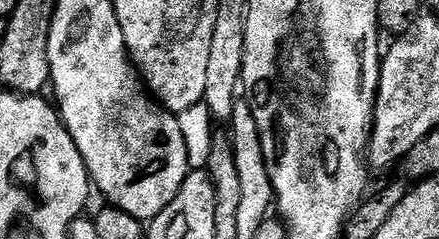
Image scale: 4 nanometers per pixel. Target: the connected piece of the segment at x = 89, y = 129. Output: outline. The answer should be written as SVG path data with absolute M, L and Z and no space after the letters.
M111 16L103 24L105 30L111 30L105 34L105 42L109 44L109 50L113 50L109 56L109 64L105 70L105 80L101 78L97 84L89 84L91 88L85 88L87 94L69 94L71 88L83 90L83 82L77 80L65 80L59 89L59 115L73 136L77 147L82 149L87 157L87 163L95 177L95 184L102 188L107 195L113 196L112 203L137 217L142 222L152 221L154 216L161 213L168 204L177 197L183 186L186 176L191 171L191 161L188 158L187 142L180 130L177 116L157 103L148 93L146 85L132 64L128 55L125 35L121 26L111 26Z

